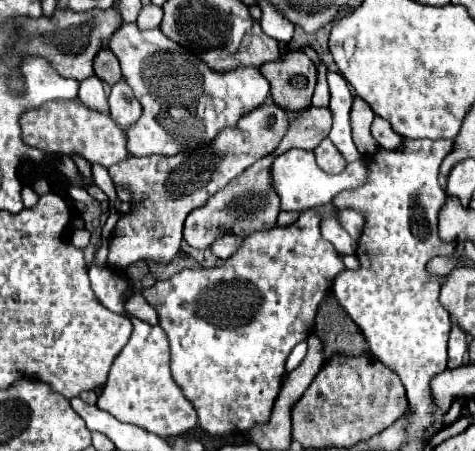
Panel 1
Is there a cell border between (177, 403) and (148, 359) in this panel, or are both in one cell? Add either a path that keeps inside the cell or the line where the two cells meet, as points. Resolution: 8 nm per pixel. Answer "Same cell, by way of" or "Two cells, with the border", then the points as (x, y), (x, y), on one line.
Same cell, by way of (173, 394), (157, 375)

